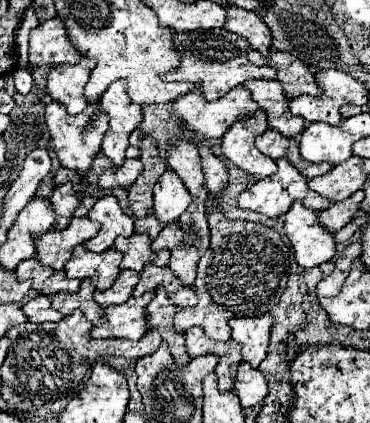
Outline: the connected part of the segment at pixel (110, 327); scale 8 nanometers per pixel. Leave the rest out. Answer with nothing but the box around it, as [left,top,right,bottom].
[90,292,154,340]

